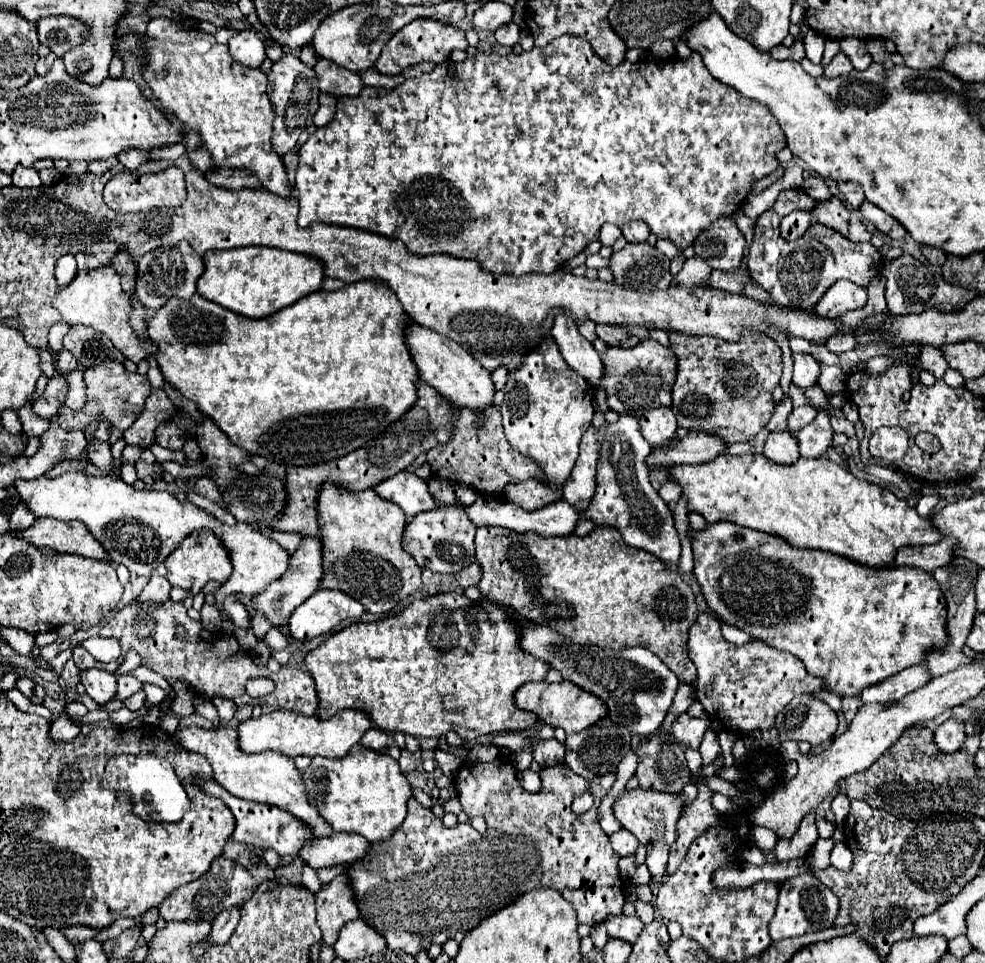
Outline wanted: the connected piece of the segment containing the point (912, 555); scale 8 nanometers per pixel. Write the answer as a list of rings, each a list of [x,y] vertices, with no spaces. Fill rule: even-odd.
[[[944,538],[942,542],[932,546],[904,546],[896,554],[896,566],[912,566],[932,574],[936,568],[948,566],[954,560],[956,542],[958,540],[954,538]]]

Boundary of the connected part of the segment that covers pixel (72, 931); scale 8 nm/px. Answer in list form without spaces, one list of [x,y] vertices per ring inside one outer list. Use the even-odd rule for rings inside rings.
[[[68,926],[68,928],[62,928],[60,930],[64,936],[66,936],[66,940],[70,942],[70,944],[80,944],[80,942],[84,942],[84,940],[90,940],[90,938],[94,938],[98,932],[96,930],[84,930],[84,926]]]

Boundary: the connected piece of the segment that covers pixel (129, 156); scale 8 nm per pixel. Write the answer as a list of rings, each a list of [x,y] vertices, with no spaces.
[[[130,150],[130,152],[122,152],[118,156],[118,162],[126,168],[126,170],[136,170],[140,164],[148,162],[148,152],[144,150]]]

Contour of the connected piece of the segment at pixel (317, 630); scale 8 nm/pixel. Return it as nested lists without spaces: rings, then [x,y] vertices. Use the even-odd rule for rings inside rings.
[[[318,590],[300,604],[290,618],[292,638],[306,642],[332,632],[342,620],[362,616],[364,608],[340,590]]]

